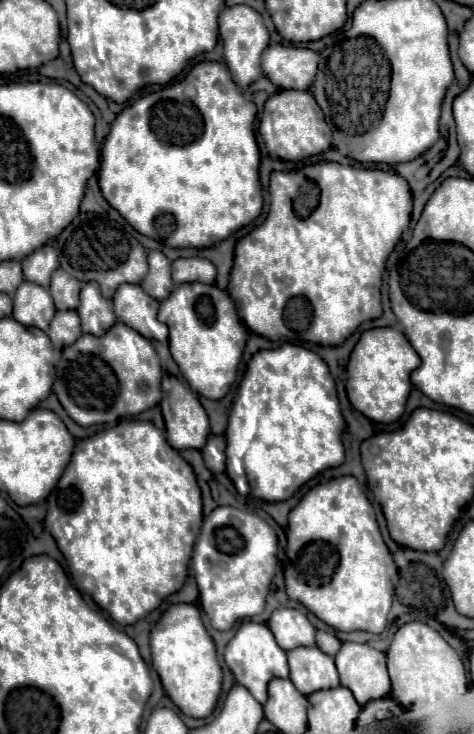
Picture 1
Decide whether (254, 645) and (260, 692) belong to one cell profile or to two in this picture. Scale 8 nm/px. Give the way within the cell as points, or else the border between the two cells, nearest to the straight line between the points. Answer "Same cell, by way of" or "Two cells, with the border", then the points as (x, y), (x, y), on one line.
Same cell, by way of (252, 685)

